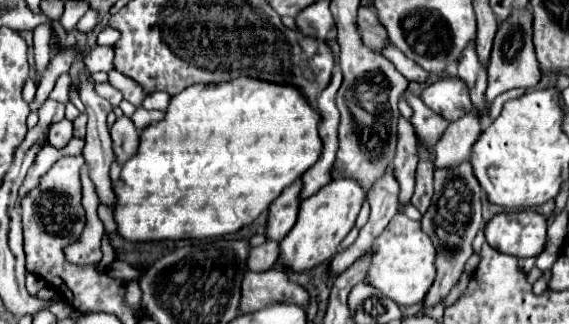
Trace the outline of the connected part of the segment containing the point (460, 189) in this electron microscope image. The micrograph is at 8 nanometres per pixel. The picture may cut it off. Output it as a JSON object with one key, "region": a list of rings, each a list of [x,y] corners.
{"region":[[[469,162],[461,164],[457,170],[435,170],[433,202],[421,218],[423,230],[427,232],[427,236],[433,240],[437,248],[437,258],[435,258],[437,276],[435,276],[435,284],[429,288],[425,296],[425,302],[423,302],[425,308],[441,304],[449,296],[449,292],[453,290],[453,286],[457,284],[463,272],[467,258],[473,254],[473,246],[471,246],[473,238],[483,226],[481,196],[483,196],[481,188],[473,176],[473,168]]]}

